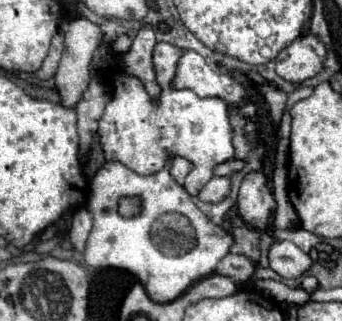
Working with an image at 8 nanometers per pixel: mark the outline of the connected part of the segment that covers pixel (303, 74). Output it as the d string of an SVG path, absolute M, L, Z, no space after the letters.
M300 36L277 56L277 74L283 80L301 84L323 68L323 60L325 46L317 40L317 36Z

